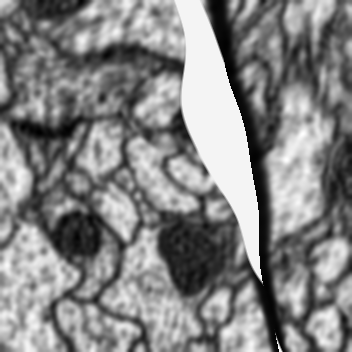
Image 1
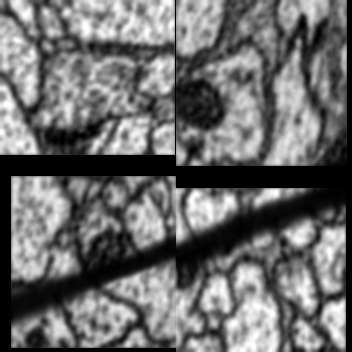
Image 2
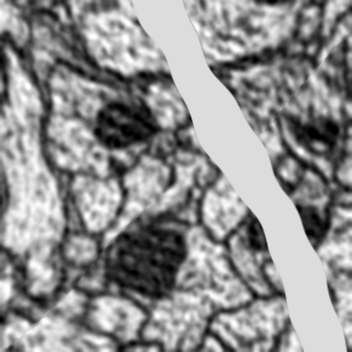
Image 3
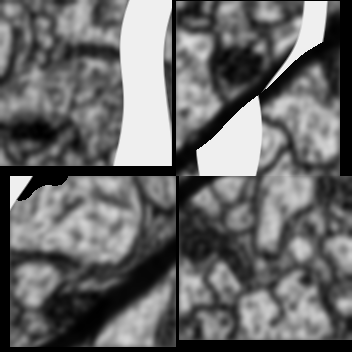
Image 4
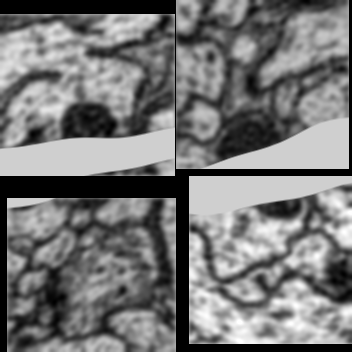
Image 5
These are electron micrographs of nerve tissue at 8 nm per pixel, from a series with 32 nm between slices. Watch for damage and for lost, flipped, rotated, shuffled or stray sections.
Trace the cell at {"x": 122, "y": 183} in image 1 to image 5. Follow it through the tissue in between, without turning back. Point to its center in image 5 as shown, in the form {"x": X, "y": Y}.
{"x": 22, "y": 245}

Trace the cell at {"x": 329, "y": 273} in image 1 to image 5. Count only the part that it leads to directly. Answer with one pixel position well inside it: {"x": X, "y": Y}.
{"x": 231, "y": 6}

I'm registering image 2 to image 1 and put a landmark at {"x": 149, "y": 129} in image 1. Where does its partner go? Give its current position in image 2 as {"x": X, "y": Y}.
{"x": 153, "y": 98}

